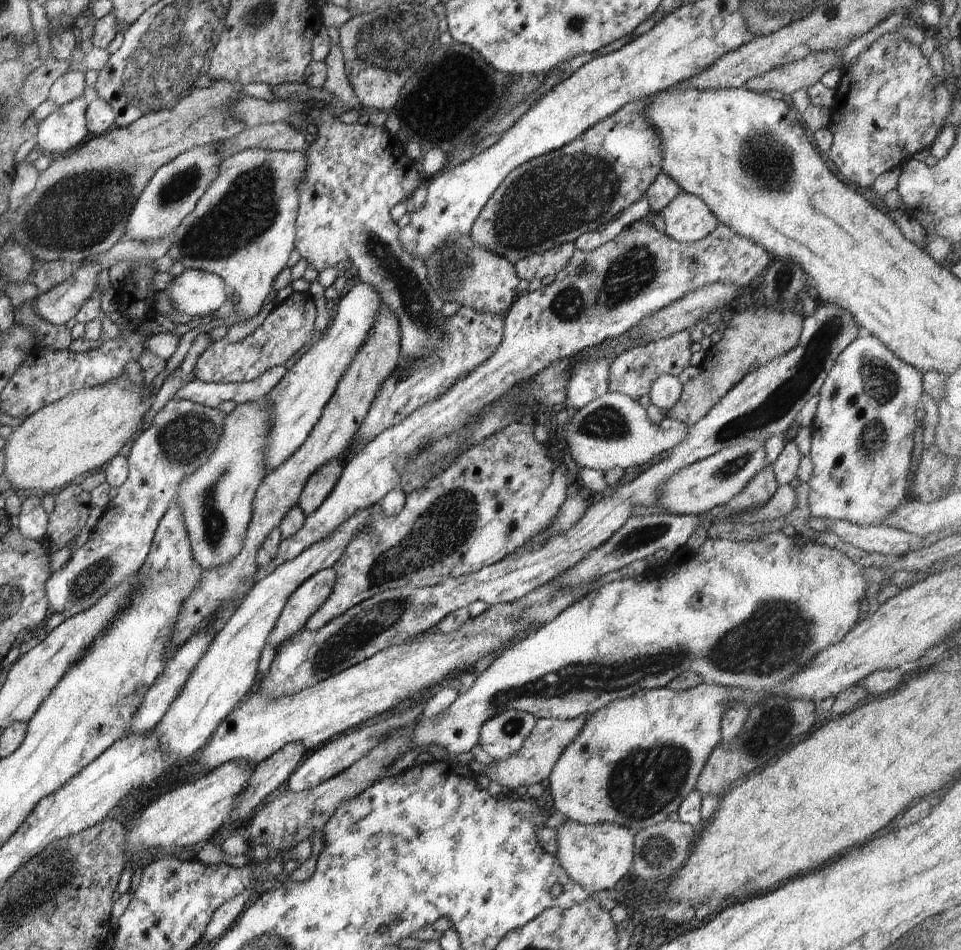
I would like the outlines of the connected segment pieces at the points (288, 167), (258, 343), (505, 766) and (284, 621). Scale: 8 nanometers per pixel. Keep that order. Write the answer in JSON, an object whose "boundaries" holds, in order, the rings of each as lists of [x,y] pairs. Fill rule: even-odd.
{"boundaries":[[[[246,149],[242,152],[234,153],[232,156],[222,159],[218,167],[218,174],[215,176],[215,179],[206,187],[206,192],[202,194],[199,198],[199,201],[196,203],[196,208],[184,217],[184,220],[179,224],[178,228],[174,229],[174,232],[171,239],[171,246],[168,250],[168,256],[174,260],[174,262],[180,262],[182,266],[185,266],[186,269],[200,269],[209,273],[214,273],[218,275],[225,284],[230,286],[234,290],[236,302],[232,299],[227,299],[224,301],[224,304],[213,312],[216,318],[227,319],[233,317],[235,313],[238,313],[239,322],[248,320],[260,312],[264,304],[264,300],[268,298],[268,294],[272,292],[272,282],[288,264],[288,258],[290,258],[290,252],[294,250],[294,241],[296,236],[296,221],[297,221],[297,212],[299,209],[299,194],[298,194],[298,185],[304,176],[305,170],[307,167],[306,157],[303,151],[271,151],[268,149]]],[[[309,291],[292,293],[280,303],[276,303],[264,322],[242,340],[232,343],[226,337],[213,340],[200,356],[193,370],[196,379],[205,383],[245,383],[272,367],[286,364],[300,348],[314,341],[314,321],[316,305]]],[[[582,715],[575,719],[560,720],[560,719],[537,719],[537,723],[530,731],[530,734],[524,739],[520,750],[515,755],[510,755],[508,758],[493,761],[485,766],[485,775],[488,780],[498,782],[503,790],[514,790],[517,793],[522,793],[525,788],[537,782],[546,783],[546,779],[550,776],[554,764],[562,754],[563,748],[569,745],[586,719],[591,715]]],[[[330,567],[314,573],[289,596],[288,602],[278,617],[267,638],[275,650],[293,634],[304,630],[305,622],[326,602],[336,582],[336,571]]]]}

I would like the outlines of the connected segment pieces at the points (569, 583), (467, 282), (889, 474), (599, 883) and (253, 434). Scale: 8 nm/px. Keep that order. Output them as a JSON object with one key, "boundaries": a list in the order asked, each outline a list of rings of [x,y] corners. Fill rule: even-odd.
{"boundaries":[[[[704,512],[701,515],[669,515],[668,513],[654,513],[641,517],[630,517],[624,526],[613,534],[602,546],[594,549],[586,555],[584,560],[571,569],[557,576],[556,581],[561,587],[575,587],[590,579],[620,570],[633,562],[646,559],[658,552],[661,548],[670,550],[677,555],[685,549],[688,538],[696,532],[700,526],[710,526],[716,521],[716,512]],[[703,517],[706,519],[703,520]]],[[[470,233],[446,239],[443,245],[440,245],[428,255],[428,258],[425,260],[425,267],[430,286],[432,286],[434,292],[444,303],[458,302],[462,307],[470,307],[475,311],[505,316],[518,296],[516,286],[518,286],[520,279],[514,265],[509,260],[506,260],[506,257],[490,252],[488,249],[477,245]]],[[[862,333],[849,344],[835,360],[830,369],[824,384],[819,390],[820,401],[817,411],[811,422],[811,451],[809,453],[814,464],[814,470],[810,480],[807,482],[810,487],[808,502],[812,517],[822,517],[825,519],[847,520],[853,523],[870,526],[883,524],[883,520],[888,513],[894,512],[899,504],[906,500],[908,496],[908,481],[906,477],[910,474],[910,464],[912,464],[913,434],[916,428],[916,409],[921,405],[920,397],[923,394],[923,373],[917,368],[906,364],[900,360],[881,340],[872,334]]],[[[569,820],[555,830],[556,858],[568,876],[591,893],[614,888],[633,865],[635,833],[625,826],[612,823],[585,825]]],[[[267,396],[258,400],[240,403],[225,418],[225,430],[219,438],[215,453],[192,474],[185,476],[180,483],[177,498],[172,505],[178,505],[183,510],[183,521],[189,534],[193,557],[207,571],[228,564],[242,550],[247,537],[247,530],[252,520],[252,509],[255,492],[260,486],[265,472],[265,452],[267,426],[270,416]]]]}

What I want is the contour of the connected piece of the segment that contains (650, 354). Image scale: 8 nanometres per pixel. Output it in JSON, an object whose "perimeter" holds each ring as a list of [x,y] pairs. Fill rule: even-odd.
{"perimeter":[[[680,331],[655,343],[642,346],[634,346],[630,350],[620,353],[609,368],[609,392],[622,393],[630,396],[632,400],[639,401],[644,395],[648,395],[651,386],[660,375],[679,374],[689,365],[693,342],[690,341],[689,331]]]}

